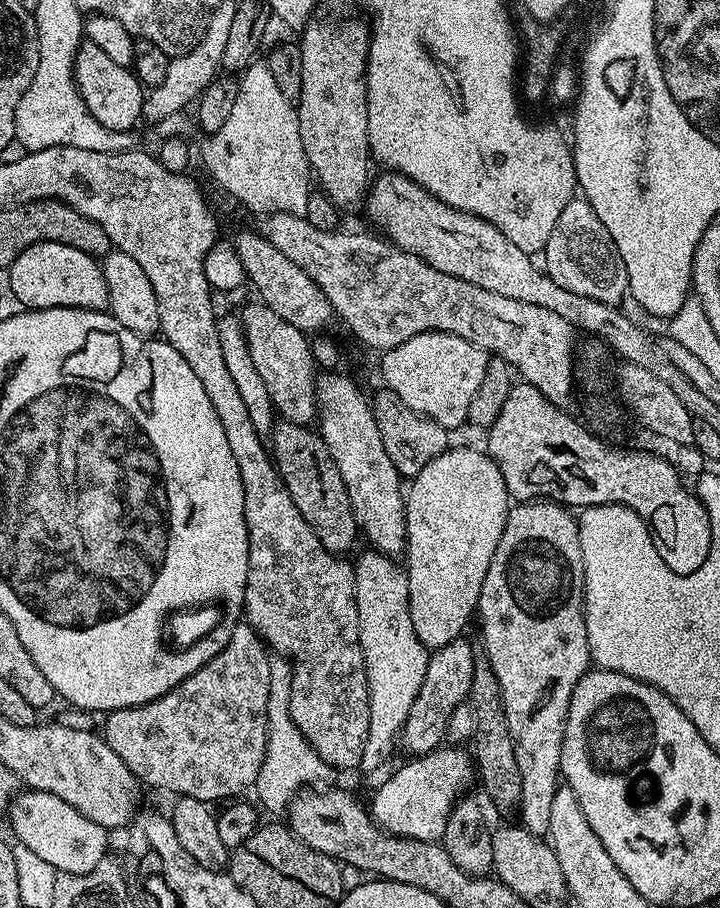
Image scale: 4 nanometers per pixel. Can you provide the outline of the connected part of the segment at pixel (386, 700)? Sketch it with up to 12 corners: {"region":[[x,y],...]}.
{"region":[[366,549],[354,562],[370,726],[359,767],[394,750],[430,655],[408,575]]}

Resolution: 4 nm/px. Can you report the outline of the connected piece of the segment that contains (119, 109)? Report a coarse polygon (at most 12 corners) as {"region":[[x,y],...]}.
{"region":[[84,42],[74,75],[102,126],[131,131],[145,95],[129,69]]}

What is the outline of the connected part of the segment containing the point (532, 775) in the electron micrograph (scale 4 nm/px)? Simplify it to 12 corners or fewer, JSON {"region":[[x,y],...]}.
{"region":[[509,507],[478,605],[544,838],[590,668],[580,526]]}

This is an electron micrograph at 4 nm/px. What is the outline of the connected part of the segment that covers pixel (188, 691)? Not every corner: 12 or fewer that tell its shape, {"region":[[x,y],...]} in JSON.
{"region":[[270,652],[246,695],[198,669],[102,735],[147,787],[205,802],[255,785]]}

